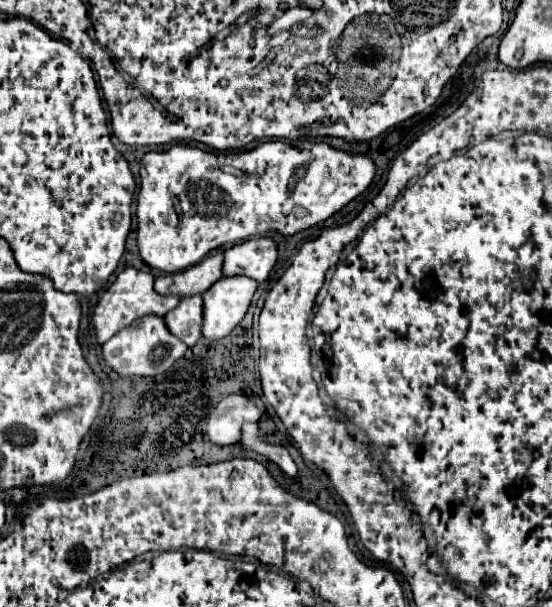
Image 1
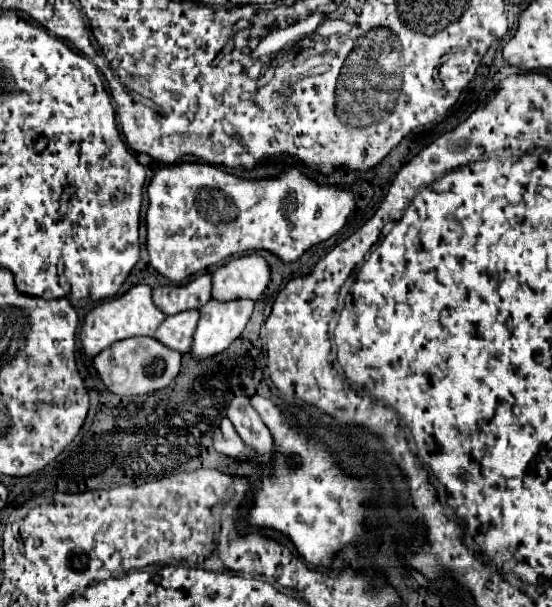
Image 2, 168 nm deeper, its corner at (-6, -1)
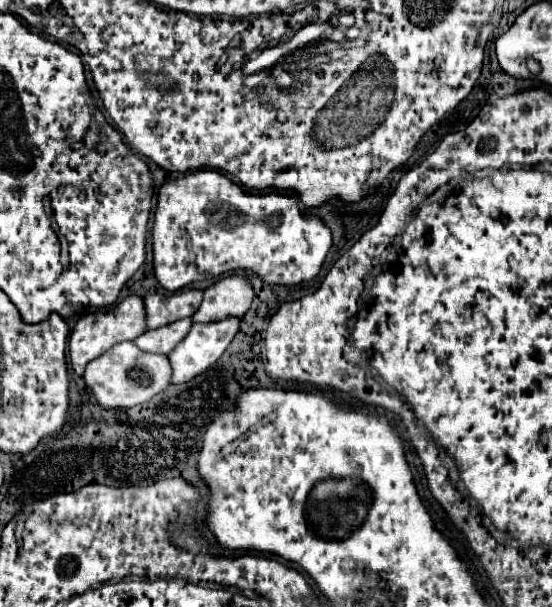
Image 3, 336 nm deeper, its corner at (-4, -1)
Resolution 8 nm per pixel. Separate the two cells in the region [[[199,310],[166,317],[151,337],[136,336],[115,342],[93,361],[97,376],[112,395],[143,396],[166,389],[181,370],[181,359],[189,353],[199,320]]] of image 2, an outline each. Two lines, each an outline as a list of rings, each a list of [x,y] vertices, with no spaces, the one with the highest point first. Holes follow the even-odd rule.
[[[196,310],[179,312],[177,315],[166,317],[151,337],[164,344],[164,347],[186,355],[192,346],[199,316],[199,310]]]
[[[136,336],[115,342],[100,352],[93,361],[97,376],[112,395],[143,396],[166,389],[181,370],[183,354],[172,351],[148,336]]]

